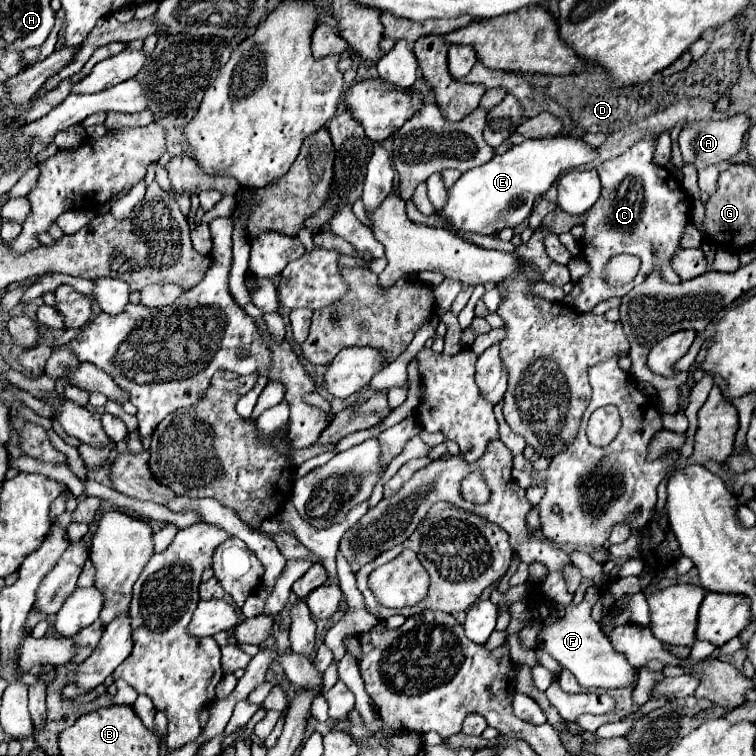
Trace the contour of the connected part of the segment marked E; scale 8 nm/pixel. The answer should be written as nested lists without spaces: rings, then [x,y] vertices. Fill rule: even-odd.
[[[572,136],[526,140],[518,146],[512,146],[504,154],[494,156],[494,160],[488,164],[464,172],[448,188],[446,204],[434,214],[448,222],[458,236],[464,232],[494,236],[504,228],[516,228],[522,224],[530,216],[536,198],[544,196],[550,184],[554,184],[562,172],[586,164],[594,158],[596,150],[582,140],[574,140]]]

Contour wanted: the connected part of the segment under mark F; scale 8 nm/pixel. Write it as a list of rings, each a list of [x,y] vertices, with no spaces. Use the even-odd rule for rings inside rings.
[[[588,588],[586,590],[586,598],[582,604],[574,606],[566,606],[566,614],[564,618],[542,626],[542,630],[538,632],[538,648],[548,652],[562,668],[570,670],[576,680],[580,682],[580,686],[594,686],[594,688],[624,688],[628,684],[634,684],[634,668],[628,664],[628,660],[614,652],[610,640],[606,638],[606,634],[600,630],[600,624],[592,620],[590,610],[596,604],[596,600],[600,598],[598,588]]]

